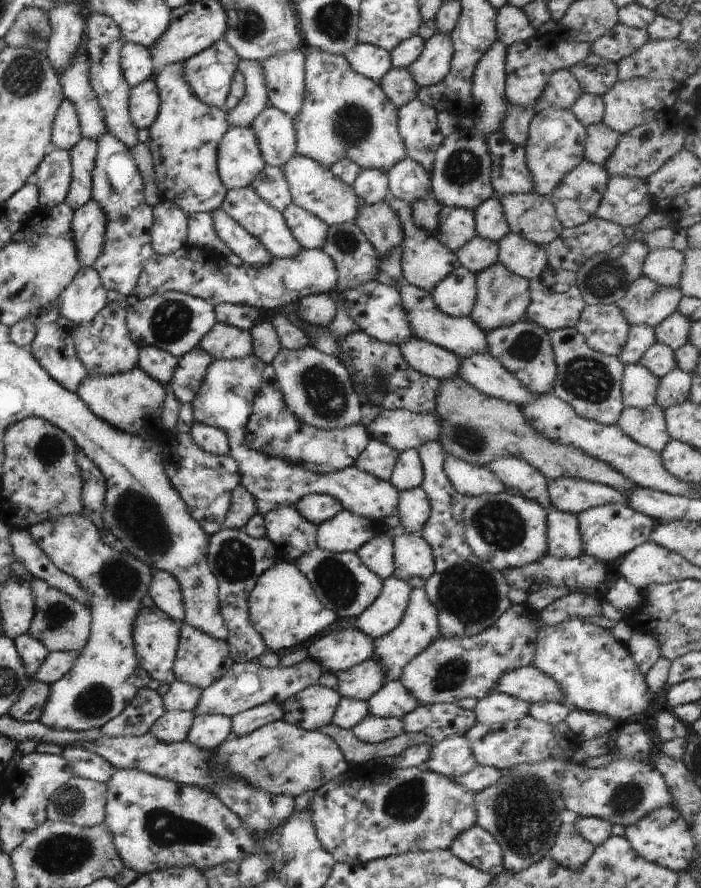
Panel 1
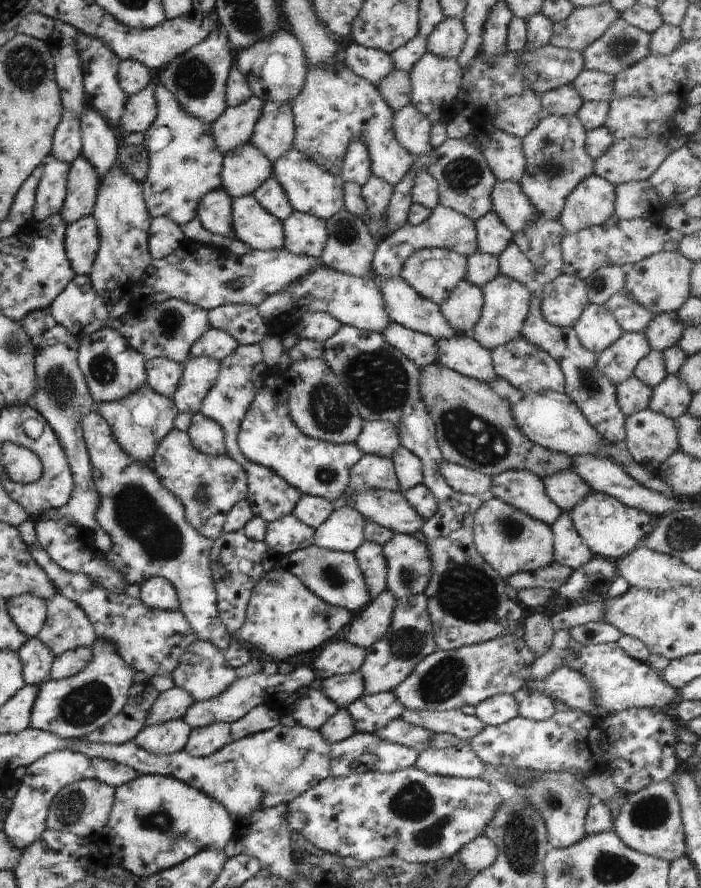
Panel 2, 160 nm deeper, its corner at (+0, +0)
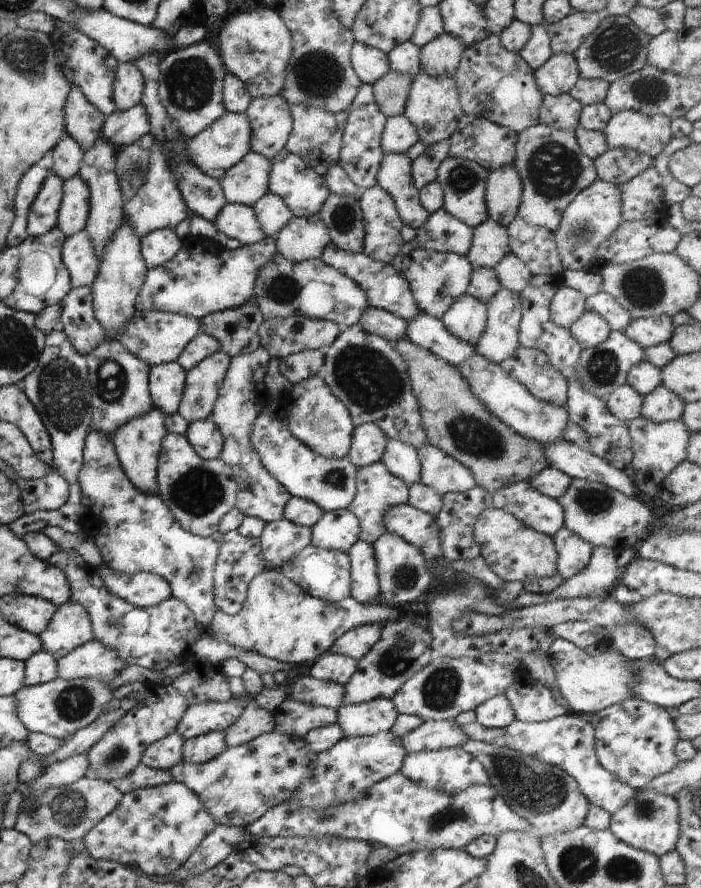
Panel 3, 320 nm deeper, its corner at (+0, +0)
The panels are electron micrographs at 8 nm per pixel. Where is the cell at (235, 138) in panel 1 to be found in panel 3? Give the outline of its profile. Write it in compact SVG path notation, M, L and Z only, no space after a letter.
M247 151L237 164L228 168L218 180L227 203L237 203L250 207L268 191L268 176L271 161L263 155Z

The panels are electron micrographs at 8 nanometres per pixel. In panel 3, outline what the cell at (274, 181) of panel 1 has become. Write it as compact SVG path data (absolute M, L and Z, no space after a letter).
M267 191L251 206L258 228L265 237L274 237L292 217L285 203L276 194Z

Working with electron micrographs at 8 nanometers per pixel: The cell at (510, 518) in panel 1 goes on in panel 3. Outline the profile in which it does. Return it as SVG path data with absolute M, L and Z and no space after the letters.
M493 506L485 508L475 519L473 525L473 536L475 542L479 545L480 555L491 572L495 573L502 582L519 581L525 579L542 579L543 577L552 577L556 572L557 553L550 536L531 530L524 524L521 524L514 516L508 512L499 510Z

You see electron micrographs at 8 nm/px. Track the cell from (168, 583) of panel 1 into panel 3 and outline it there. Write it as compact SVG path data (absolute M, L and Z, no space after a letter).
M105 565L95 568L105 588L117 598L136 607L151 607L170 596L167 581L153 572L123 574Z

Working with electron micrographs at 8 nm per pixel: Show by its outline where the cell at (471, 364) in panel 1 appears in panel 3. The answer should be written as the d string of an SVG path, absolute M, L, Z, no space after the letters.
M419 311L406 320L404 336L413 344L455 366L474 355L474 346L451 336L440 320Z

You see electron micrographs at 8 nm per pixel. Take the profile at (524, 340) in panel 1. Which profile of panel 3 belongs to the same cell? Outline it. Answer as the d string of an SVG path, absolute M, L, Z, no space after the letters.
M519 345L513 356L497 365L505 374L522 384L536 399L563 407L566 401L566 380L537 349Z

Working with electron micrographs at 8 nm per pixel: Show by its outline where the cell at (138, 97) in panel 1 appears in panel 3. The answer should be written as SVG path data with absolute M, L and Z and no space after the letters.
M143 105L132 106L124 111L113 111L104 117L101 138L109 141L116 149L130 145L149 130Z

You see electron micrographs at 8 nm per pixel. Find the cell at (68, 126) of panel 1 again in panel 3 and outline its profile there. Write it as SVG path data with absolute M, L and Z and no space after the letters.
M64 134L61 141L51 149L51 174L57 176L59 180L66 181L78 174L82 154L84 153L79 145Z

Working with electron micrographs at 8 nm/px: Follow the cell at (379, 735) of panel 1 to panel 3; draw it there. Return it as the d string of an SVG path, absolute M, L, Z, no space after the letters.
M425 721L400 738L406 753L461 747L469 740L453 721Z

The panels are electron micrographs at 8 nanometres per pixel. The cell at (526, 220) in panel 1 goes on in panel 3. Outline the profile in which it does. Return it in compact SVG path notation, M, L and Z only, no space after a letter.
M509 163L487 171L484 183L487 216L499 226L506 227L517 212L520 176L513 164Z

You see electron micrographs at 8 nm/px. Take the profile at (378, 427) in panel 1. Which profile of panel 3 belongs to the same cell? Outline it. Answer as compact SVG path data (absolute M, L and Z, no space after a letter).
M360 424L352 430L346 456L356 469L379 463L386 440L375 424Z

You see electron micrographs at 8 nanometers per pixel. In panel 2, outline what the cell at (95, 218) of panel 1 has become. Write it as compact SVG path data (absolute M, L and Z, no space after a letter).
M91 215L66 225L64 251L76 275L88 274L98 251L98 242L96 222Z

